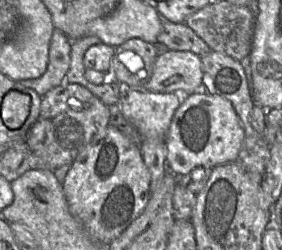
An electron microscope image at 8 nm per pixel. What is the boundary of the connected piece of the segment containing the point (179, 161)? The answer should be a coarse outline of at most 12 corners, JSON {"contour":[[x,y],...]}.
{"contour":[[184,95],[165,137],[177,176],[235,162],[243,127],[229,100]]}

